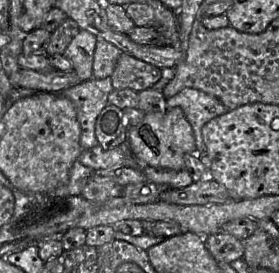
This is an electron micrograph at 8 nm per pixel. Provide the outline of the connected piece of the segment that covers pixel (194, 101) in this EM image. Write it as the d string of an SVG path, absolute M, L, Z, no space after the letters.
M185 88L166 100L167 110L175 107L183 110L193 130L199 157L208 171L210 159L203 142L202 128L211 119L229 109L218 98L194 88Z

